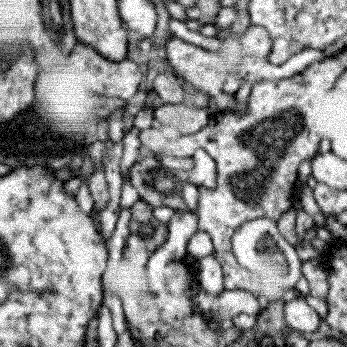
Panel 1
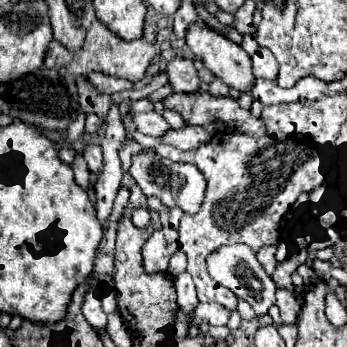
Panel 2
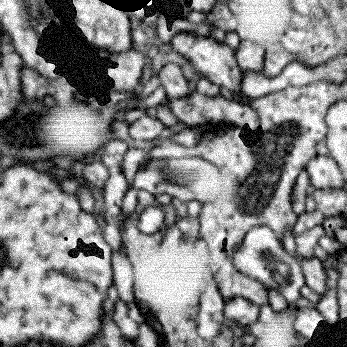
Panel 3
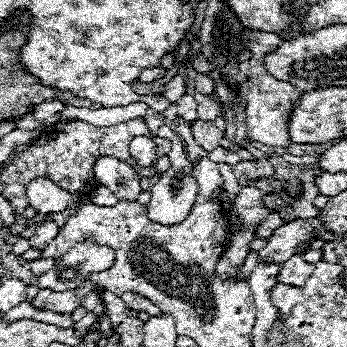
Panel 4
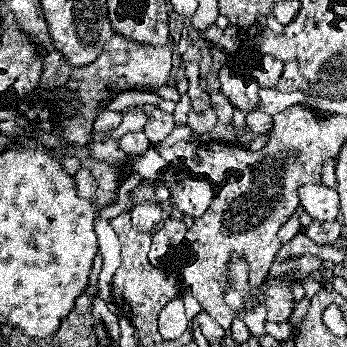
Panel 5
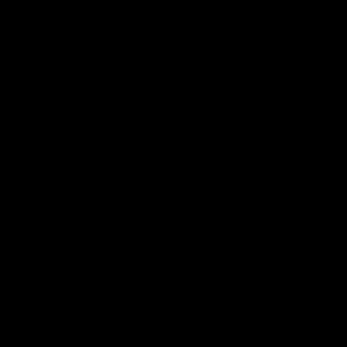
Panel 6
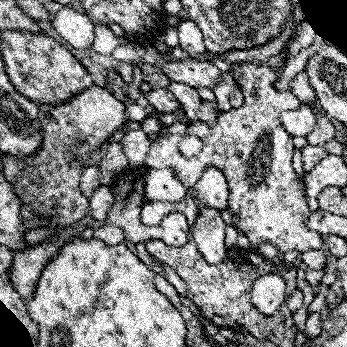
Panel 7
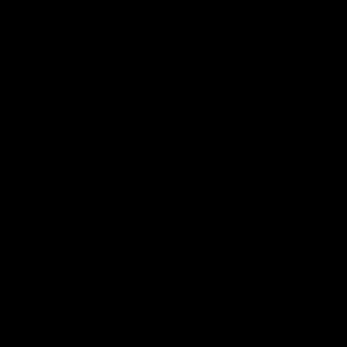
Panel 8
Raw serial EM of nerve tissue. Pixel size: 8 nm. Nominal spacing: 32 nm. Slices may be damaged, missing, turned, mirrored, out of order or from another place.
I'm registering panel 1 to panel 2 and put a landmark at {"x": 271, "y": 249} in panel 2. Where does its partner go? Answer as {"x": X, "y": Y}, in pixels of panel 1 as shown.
{"x": 290, "y": 220}

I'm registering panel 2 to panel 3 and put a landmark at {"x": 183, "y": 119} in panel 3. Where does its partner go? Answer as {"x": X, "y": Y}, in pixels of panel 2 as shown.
{"x": 187, "y": 120}

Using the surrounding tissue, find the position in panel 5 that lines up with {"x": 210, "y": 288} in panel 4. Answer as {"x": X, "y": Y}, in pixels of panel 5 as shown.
{"x": 272, "y": 151}

